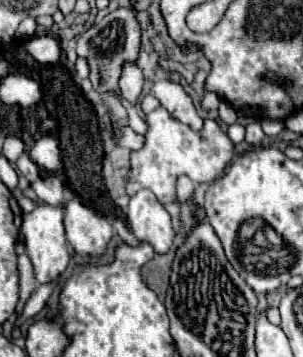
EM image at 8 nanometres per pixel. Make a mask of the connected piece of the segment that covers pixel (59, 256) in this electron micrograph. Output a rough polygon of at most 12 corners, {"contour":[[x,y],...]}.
{"contour":[[37,204],[21,234],[39,282],[69,264],[65,204]]}

